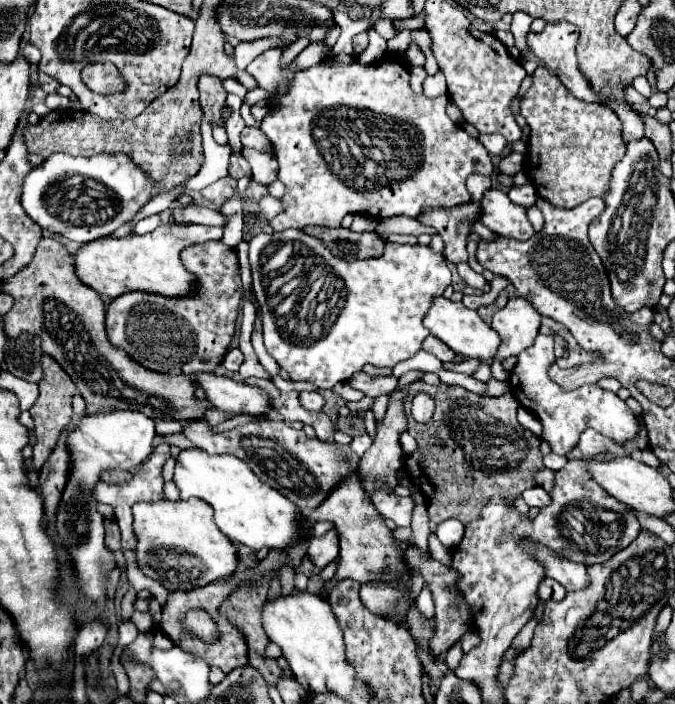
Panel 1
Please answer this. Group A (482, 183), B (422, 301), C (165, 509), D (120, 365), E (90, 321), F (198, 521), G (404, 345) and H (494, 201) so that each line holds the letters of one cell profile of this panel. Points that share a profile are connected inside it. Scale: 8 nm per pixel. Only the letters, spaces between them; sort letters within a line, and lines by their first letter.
A
B G
C F
D E
H

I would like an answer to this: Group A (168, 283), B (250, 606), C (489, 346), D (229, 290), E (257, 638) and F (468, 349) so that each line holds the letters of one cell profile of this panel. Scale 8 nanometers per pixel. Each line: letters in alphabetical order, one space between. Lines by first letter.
A
B E
C F
D

